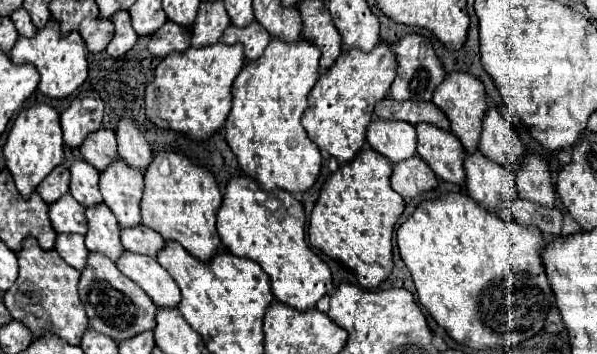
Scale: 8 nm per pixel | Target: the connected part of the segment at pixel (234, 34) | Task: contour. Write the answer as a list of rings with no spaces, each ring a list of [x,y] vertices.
[[[253,21],[251,25],[239,29],[239,27],[233,27],[229,25],[221,37],[221,41],[225,45],[235,45],[235,43],[241,43],[243,45],[243,51],[245,51],[245,61],[255,61],[263,55],[265,47],[269,45],[271,37],[267,35],[267,31],[257,23]]]

